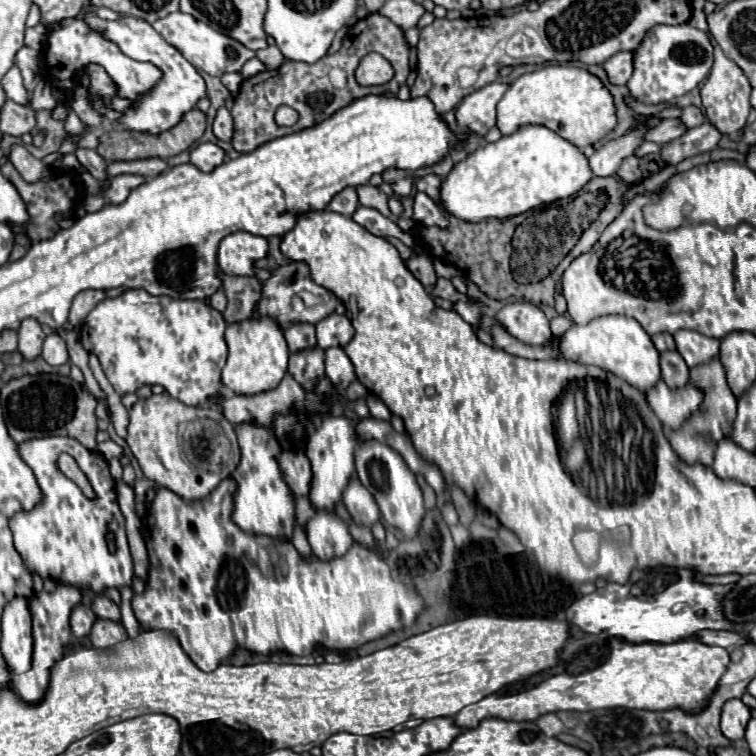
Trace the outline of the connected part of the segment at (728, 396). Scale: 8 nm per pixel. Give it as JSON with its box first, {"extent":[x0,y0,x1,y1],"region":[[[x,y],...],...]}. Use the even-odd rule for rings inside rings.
{"extent":[668,357,736,465],"region":[[[714,357],[706,365],[694,367],[690,371],[690,377],[706,377],[706,381],[698,381],[698,387],[704,389],[704,401],[702,401],[700,409],[696,413],[692,413],[690,419],[686,419],[682,423],[680,429],[676,429],[676,431],[670,433],[668,439],[670,439],[672,449],[678,453],[678,457],[682,461],[686,461],[688,465],[692,465],[692,463],[712,465],[712,457],[714,457],[716,443],[724,437],[724,431],[732,429],[734,413],[736,413],[736,397],[732,395],[728,383],[726,383],[724,367],[722,367],[722,363],[720,363],[718,357]]]}

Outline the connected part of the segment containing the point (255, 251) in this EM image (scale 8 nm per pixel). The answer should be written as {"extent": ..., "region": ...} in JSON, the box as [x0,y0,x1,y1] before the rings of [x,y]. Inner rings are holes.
{"extent":[218,231,268,275],"region":[[[236,231],[226,235],[218,247],[218,267],[226,275],[252,275],[254,261],[266,257],[268,241],[264,237]]]}

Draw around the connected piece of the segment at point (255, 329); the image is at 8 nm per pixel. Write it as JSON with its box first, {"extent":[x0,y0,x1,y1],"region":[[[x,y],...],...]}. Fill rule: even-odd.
{"extent":[222,317,290,395],"region":[[[270,317],[246,319],[228,325],[224,339],[228,345],[228,361],[222,369],[222,383],[236,395],[256,395],[270,391],[286,375],[290,351],[280,327]]]}

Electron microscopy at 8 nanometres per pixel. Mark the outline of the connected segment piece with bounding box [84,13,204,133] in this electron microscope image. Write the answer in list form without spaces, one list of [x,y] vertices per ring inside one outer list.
[[[86,15],[84,21],[94,29],[94,31],[100,31],[106,39],[114,41],[122,53],[126,53],[128,57],[132,59],[138,59],[138,61],[152,61],[158,69],[162,69],[162,79],[156,83],[156,87],[138,97],[136,101],[130,101],[130,99],[120,99],[116,95],[116,85],[112,83],[112,79],[106,75],[106,71],[98,65],[90,65],[88,67],[88,73],[90,73],[90,91],[104,97],[106,105],[120,111],[122,117],[116,121],[128,129],[134,129],[134,131],[148,131],[148,133],[160,133],[160,131],[166,131],[170,127],[174,127],[184,113],[188,113],[190,109],[196,107],[198,99],[204,97],[204,79],[202,75],[180,55],[180,51],[176,47],[172,47],[170,43],[164,41],[164,37],[144,19],[136,19],[136,17],[122,17],[118,21],[104,21],[96,15]]]

